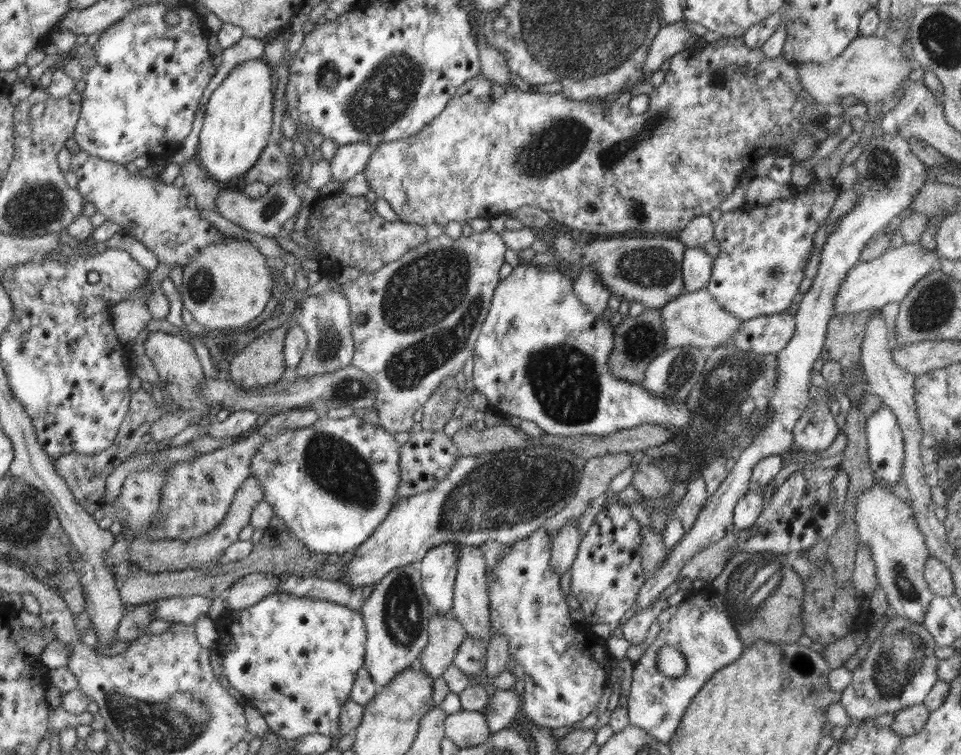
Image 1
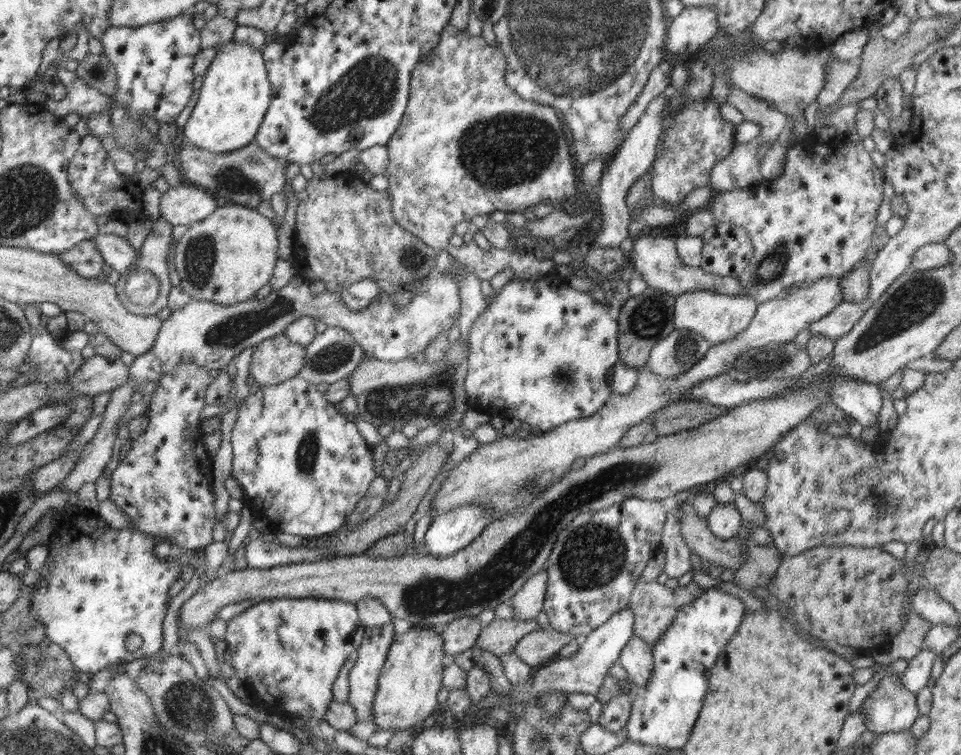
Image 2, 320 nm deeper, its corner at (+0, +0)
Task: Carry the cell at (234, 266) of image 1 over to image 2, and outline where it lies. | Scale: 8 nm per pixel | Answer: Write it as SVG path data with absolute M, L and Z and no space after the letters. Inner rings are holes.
M241 205L218 207L206 219L191 224L176 245L174 264L181 279L181 290L196 301L210 301L217 305L231 305L244 302L256 296L274 275L278 248L277 229L271 220L255 209Z

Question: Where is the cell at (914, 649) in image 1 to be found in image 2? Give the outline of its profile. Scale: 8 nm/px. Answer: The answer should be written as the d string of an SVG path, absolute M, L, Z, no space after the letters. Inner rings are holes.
M890 674L859 707L865 718L865 730L886 734L910 730L919 716L916 695L900 683L902 674Z

